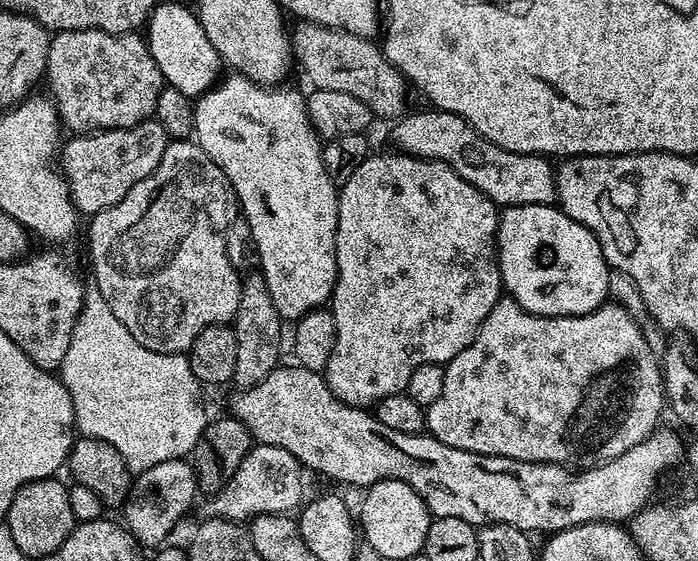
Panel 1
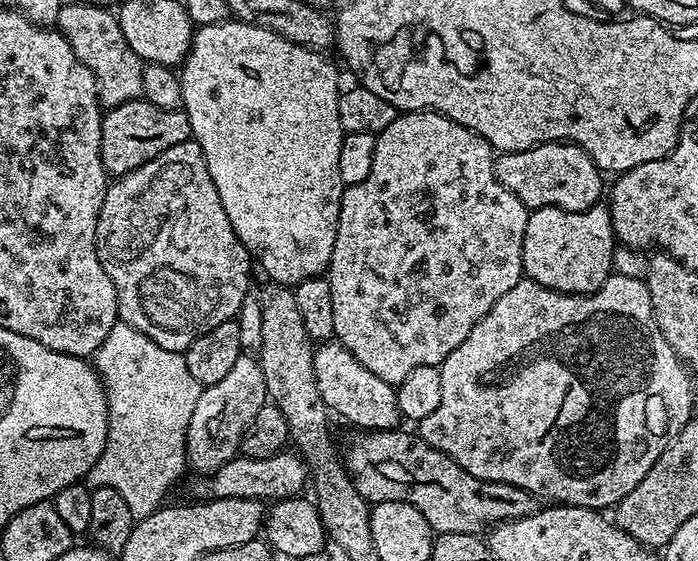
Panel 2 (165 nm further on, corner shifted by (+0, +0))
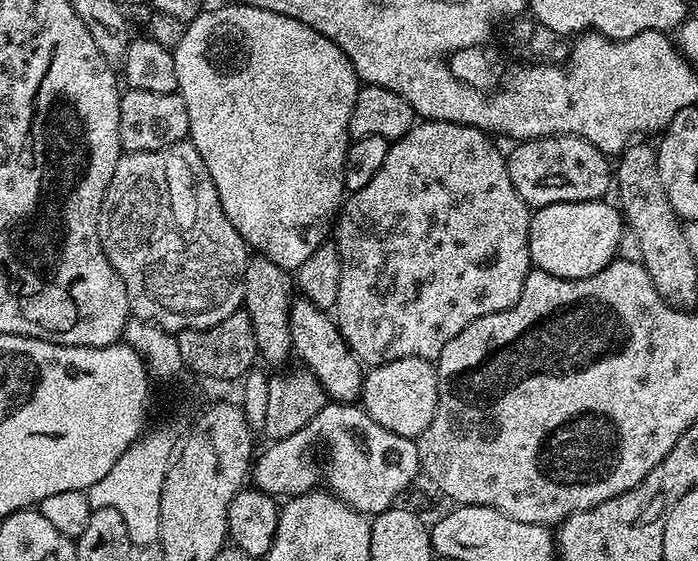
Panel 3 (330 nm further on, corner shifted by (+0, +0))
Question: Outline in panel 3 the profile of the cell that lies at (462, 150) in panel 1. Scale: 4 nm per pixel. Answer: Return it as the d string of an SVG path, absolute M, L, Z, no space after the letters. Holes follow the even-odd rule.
M543 136L541 140L525 140L517 143L511 153L507 153L510 182L514 182L514 190L533 209L545 208L551 204L569 204L570 202L586 202L587 200L604 200L614 184L614 172L609 166L609 157L598 151L588 140L580 136Z

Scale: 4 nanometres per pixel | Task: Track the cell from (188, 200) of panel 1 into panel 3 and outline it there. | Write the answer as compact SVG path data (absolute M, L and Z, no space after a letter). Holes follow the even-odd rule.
M191 142L171 144L162 150L124 152L121 155L118 166L114 170L114 178L110 178L110 186L104 191L104 201L100 207L100 245L106 258L110 258L110 266L114 266L114 270L126 286L129 313L164 332L175 334L191 328L209 328L222 322L222 318L230 318L230 314L241 311L244 303L244 275L250 259L250 249L238 234L238 230L230 226L230 218L226 218L222 210L222 202L218 198L214 178L210 178L210 170L206 162L202 162L202 154L198 154L198 150Z

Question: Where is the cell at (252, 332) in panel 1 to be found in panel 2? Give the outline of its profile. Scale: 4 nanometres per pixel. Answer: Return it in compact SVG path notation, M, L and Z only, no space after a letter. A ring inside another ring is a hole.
M241 354L238 362L222 378L222 382L207 385L201 391L198 398L198 406L194 406L194 414L190 414L190 426L186 438L186 450L188 451L188 464L196 467L200 472L214 474L226 462L230 462L240 452L240 440L244 437L244 431L254 422L258 410L268 400L266 383L262 378L262 366L259 359L252 354Z

